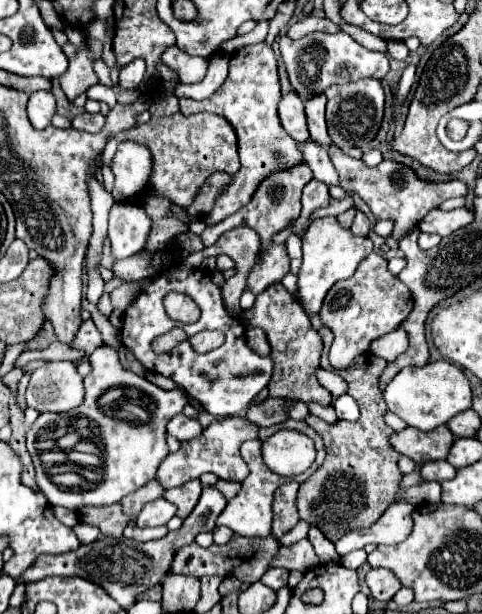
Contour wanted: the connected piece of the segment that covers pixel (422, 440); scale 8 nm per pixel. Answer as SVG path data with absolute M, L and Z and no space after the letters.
M437 426L431 432L405 428L393 432L389 444L393 446L393 450L411 458L415 464L423 464L427 460L445 460L453 444L453 434L447 426Z

